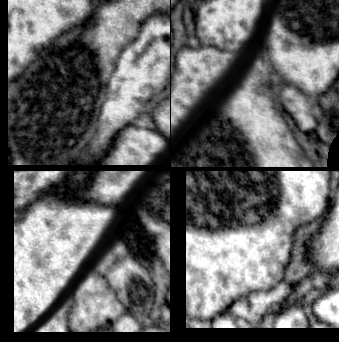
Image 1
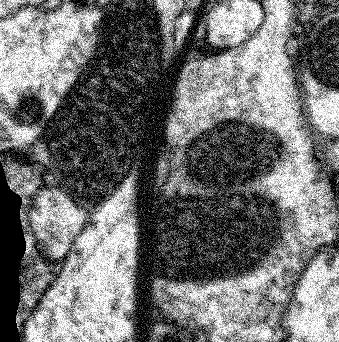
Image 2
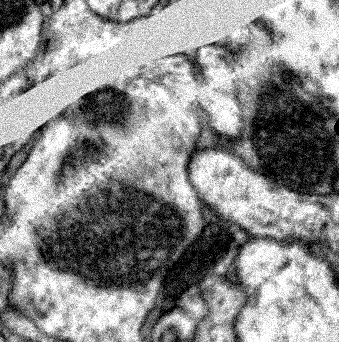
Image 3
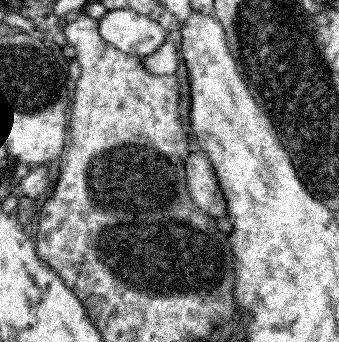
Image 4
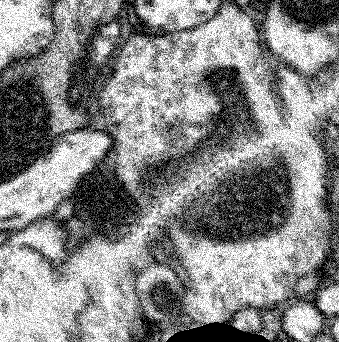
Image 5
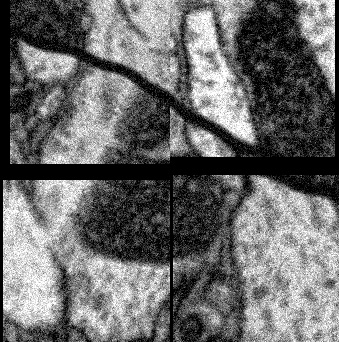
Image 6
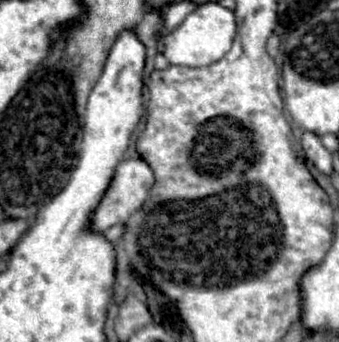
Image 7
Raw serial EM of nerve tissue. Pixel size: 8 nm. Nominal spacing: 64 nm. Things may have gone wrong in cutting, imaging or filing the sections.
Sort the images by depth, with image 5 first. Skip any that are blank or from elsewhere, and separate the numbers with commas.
5, 3, 1, 7, 6, 2, 4

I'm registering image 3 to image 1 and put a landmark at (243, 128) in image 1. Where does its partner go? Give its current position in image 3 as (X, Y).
(65, 161)

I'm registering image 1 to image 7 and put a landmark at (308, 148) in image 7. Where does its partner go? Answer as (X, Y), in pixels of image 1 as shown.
(290, 108)

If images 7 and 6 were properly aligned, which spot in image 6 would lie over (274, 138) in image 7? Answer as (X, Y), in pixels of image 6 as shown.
(94, 87)

